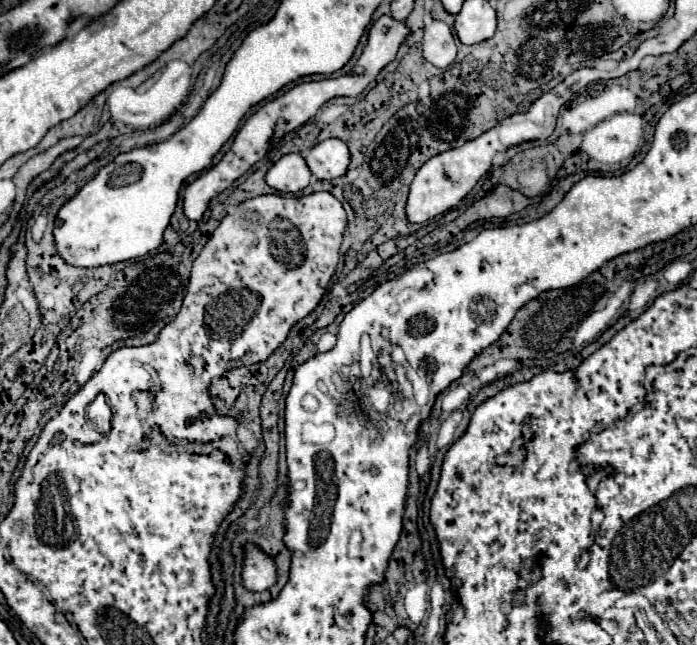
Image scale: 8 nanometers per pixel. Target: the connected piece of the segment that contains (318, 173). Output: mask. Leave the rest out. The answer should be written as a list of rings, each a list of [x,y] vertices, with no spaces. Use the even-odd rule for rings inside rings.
[[[328,138],[310,150],[306,162],[316,178],[332,180],[348,170],[350,152],[342,140]]]

